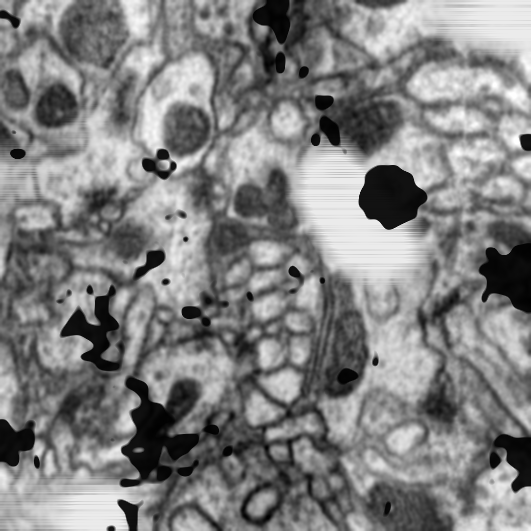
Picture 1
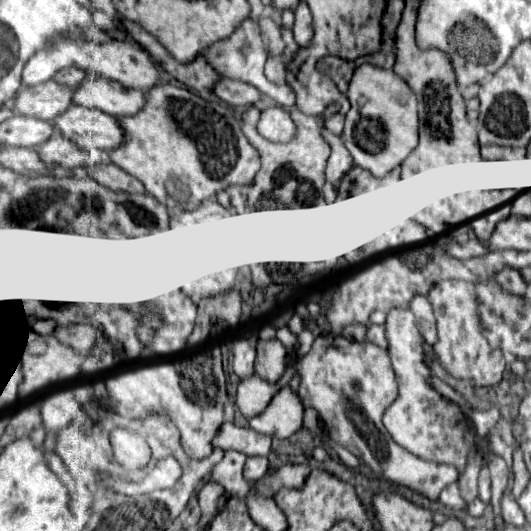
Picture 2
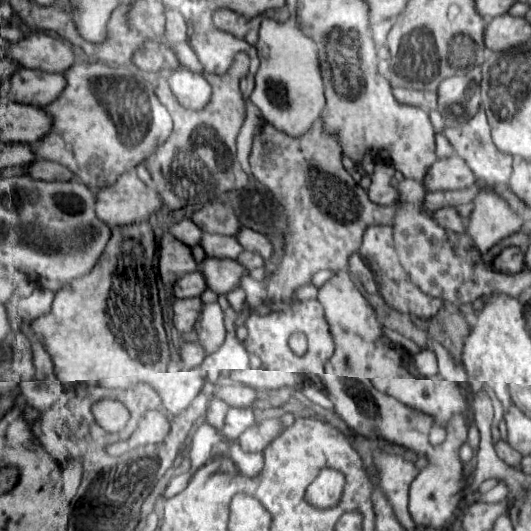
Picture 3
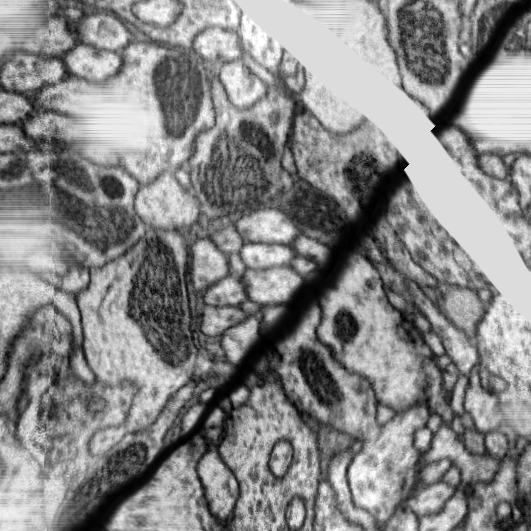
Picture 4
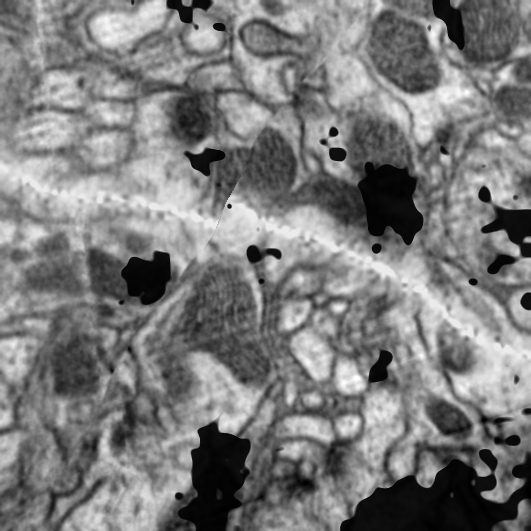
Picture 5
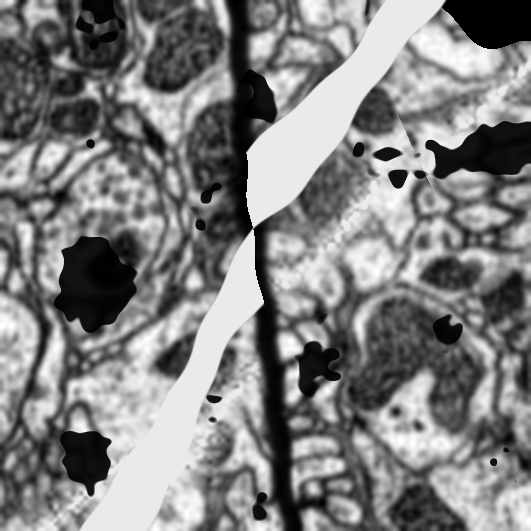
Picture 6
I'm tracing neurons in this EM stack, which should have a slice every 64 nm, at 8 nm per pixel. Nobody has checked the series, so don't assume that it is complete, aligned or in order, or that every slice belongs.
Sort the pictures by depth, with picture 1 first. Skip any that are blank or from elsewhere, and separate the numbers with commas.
1, 2, 3, 4, 5, 6

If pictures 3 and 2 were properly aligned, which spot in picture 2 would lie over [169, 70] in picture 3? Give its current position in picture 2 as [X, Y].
[262, 108]

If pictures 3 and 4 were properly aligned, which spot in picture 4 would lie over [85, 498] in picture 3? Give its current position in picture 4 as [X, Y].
[66, 505]

